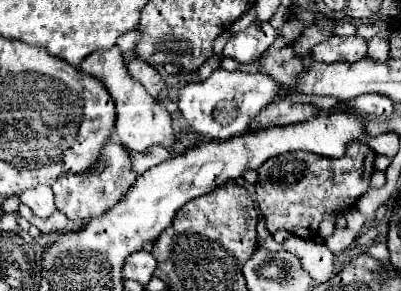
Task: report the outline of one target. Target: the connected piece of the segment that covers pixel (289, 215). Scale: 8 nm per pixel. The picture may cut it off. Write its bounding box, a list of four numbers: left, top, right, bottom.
[256,144,374,240]

